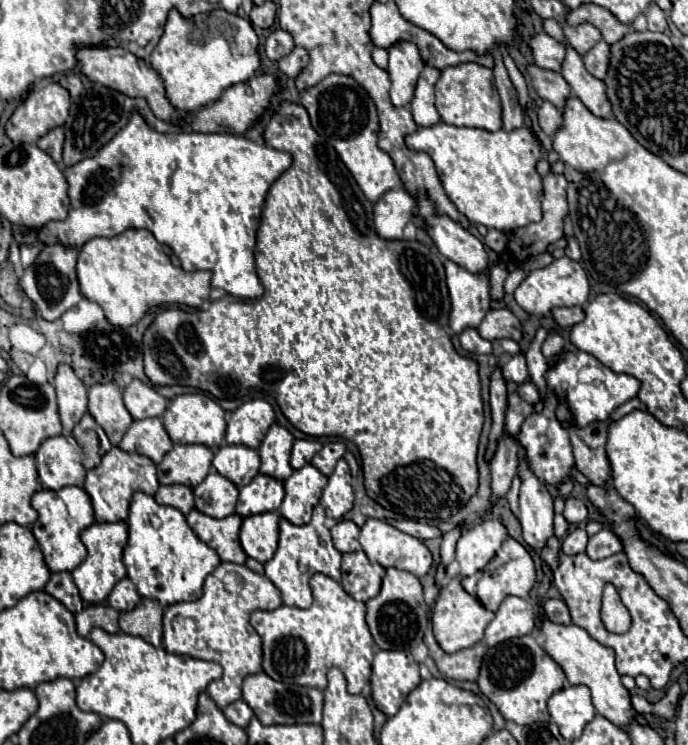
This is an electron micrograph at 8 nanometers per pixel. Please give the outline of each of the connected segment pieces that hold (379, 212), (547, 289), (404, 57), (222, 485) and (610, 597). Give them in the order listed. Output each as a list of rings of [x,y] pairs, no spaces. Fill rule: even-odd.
[[[394,188],[382,194],[374,204],[374,226],[378,236],[384,240],[400,240],[404,226],[414,216],[414,208],[416,200],[404,188]]]
[[[562,256],[546,268],[532,270],[524,278],[524,282],[516,288],[514,298],[518,306],[524,308],[526,312],[538,314],[538,316],[550,316],[550,310],[556,306],[584,306],[588,302],[588,294],[590,294],[590,288],[588,288],[588,278],[584,268],[576,260]]]
[[[396,42],[390,50],[390,98],[394,106],[404,106],[412,100],[416,80],[424,68],[424,62],[420,58],[418,46],[414,42]]]
[[[216,470],[210,472],[204,482],[194,488],[196,510],[212,516],[226,518],[234,512],[238,502],[238,488],[228,478],[220,476]]]
[[[612,584],[604,588],[602,598],[602,622],[610,632],[626,632],[630,628],[630,622],[626,622],[626,608],[618,596],[616,590],[612,590]]]

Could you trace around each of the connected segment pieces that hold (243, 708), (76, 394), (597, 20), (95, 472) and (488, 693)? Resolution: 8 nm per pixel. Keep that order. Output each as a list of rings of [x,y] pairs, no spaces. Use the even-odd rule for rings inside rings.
[[[236,700],[236,702],[232,702],[232,704],[228,704],[228,706],[224,708],[224,716],[226,716],[230,722],[234,722],[236,726],[246,728],[248,722],[250,722],[250,718],[254,716],[254,712],[252,712],[252,708],[250,708],[244,700]]]
[[[68,364],[58,366],[52,384],[56,388],[58,410],[60,410],[60,420],[62,420],[64,432],[70,434],[70,430],[76,426],[76,422],[88,410],[86,386],[82,384],[82,380],[74,374],[74,370]]]
[[[584,4],[576,10],[570,10],[566,22],[572,24],[572,26],[586,24],[586,22],[596,26],[602,32],[602,36],[608,44],[614,44],[614,42],[622,40],[632,30],[628,24],[618,22],[616,16],[612,16],[612,12],[608,12],[606,8],[600,8],[596,4]]]
[[[114,446],[110,452],[104,454],[102,464],[88,470],[86,474],[86,492],[92,498],[94,516],[96,522],[120,522],[128,518],[128,504],[134,492],[146,492],[154,494],[158,490],[158,478],[156,478],[156,464],[142,456],[142,454],[130,454],[122,452],[118,446]]]
[[[532,634],[510,638],[494,648],[488,648],[478,676],[480,692],[496,704],[504,720],[516,722],[520,726],[532,722],[548,722],[550,714],[546,710],[546,700],[554,692],[564,688],[564,684],[566,676],[562,668],[548,656],[548,652],[538,644]]]

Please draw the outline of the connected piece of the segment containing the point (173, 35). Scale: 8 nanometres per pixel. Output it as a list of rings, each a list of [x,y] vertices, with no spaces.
[[[172,10],[168,14],[166,30],[164,30],[158,46],[154,48],[154,52],[148,58],[152,68],[158,70],[158,74],[162,76],[162,80],[166,84],[168,100],[180,112],[198,110],[200,106],[206,106],[206,104],[218,100],[228,86],[250,80],[256,74],[256,70],[260,68],[258,36],[248,20],[240,18],[238,14],[224,14],[224,12],[214,14],[212,12],[212,20],[244,22],[244,24],[238,24],[236,34],[230,32],[230,36],[218,34],[212,38],[198,38],[196,26],[192,20],[196,20],[196,18],[184,20],[176,10]]]

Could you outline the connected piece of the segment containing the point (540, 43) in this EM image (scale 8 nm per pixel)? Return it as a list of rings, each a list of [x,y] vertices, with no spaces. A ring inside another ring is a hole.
[[[536,34],[530,42],[530,48],[532,48],[536,66],[540,66],[544,70],[552,70],[552,72],[562,70],[562,62],[566,56],[566,46],[562,42],[554,40],[548,34]]]

